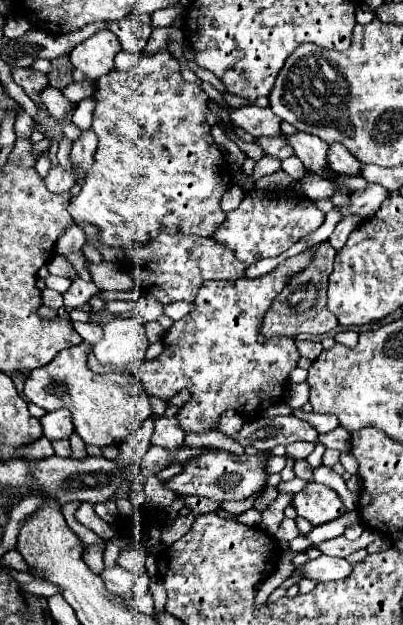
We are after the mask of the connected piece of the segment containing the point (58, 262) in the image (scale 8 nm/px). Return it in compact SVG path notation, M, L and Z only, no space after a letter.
M54 256L48 264L46 264L46 268L50 270L50 274L56 274L56 276L64 276L64 278L76 278L78 274L76 274L76 270L68 264L68 260L64 258L64 256Z

